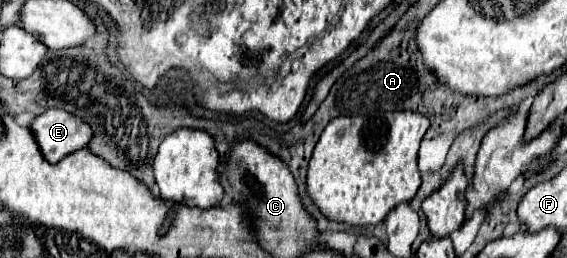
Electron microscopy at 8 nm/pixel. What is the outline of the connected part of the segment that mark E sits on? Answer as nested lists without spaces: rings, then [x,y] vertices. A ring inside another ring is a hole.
[[[50,108],[36,116],[30,128],[50,164],[60,162],[76,150],[88,148],[88,140],[92,140],[92,128],[88,128],[88,124],[84,124],[78,116],[72,116],[60,108]]]

